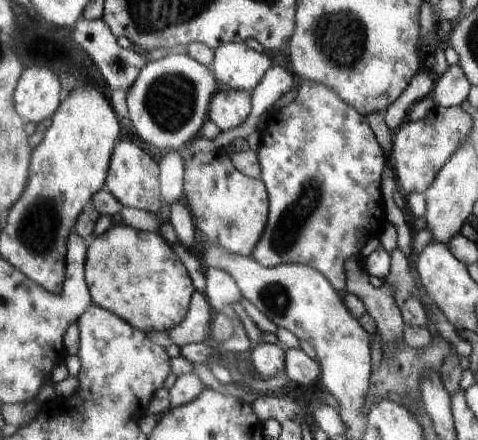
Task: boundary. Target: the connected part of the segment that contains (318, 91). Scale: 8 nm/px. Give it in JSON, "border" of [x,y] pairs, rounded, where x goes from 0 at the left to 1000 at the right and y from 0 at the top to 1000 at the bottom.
{"border":[[[634,184],[615,230],[563,255],[554,293],[544,295],[544,314],[536,352],[546,409],[563,448],[563,482],[554,523],[523,584],[559,609],[600,598],[655,607],[720,677],[724,586],[753,575],[772,543],[791,541],[810,507],[795,434],[808,361],[774,284],[759,261],[715,230],[697,202],[661,186]]]}

